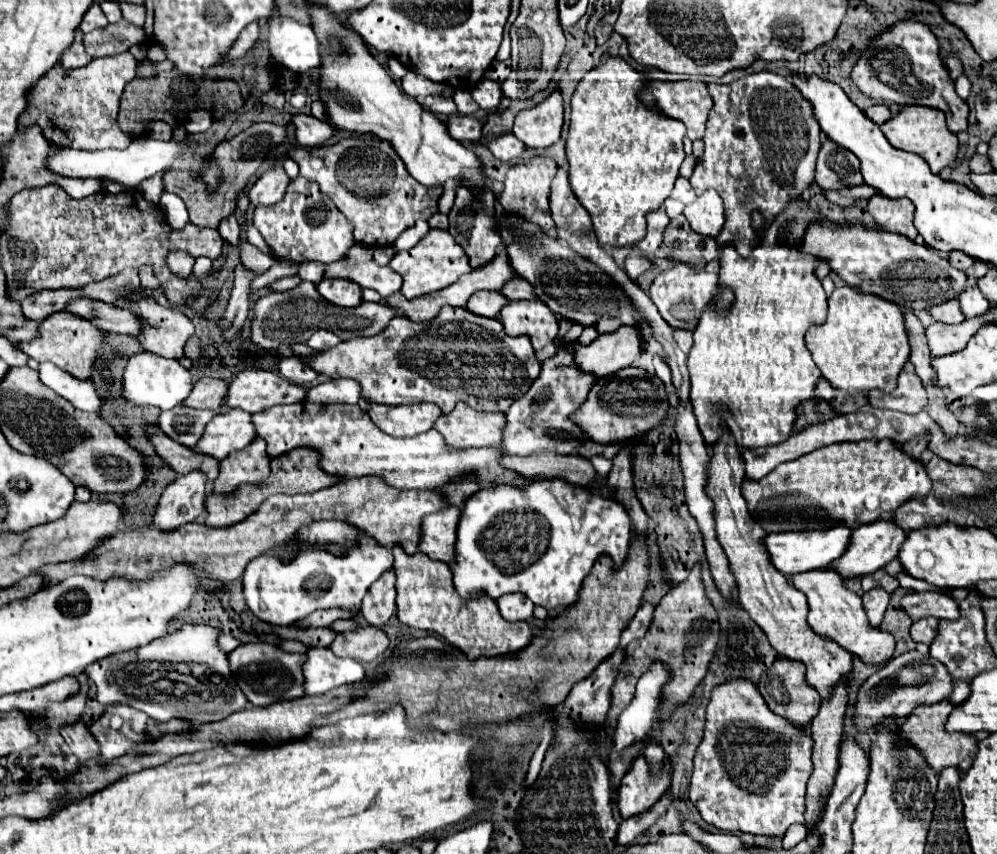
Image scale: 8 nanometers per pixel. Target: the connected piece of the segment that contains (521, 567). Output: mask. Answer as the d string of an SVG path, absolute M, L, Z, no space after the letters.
M540 479L530 487L486 487L466 499L458 519L454 563L450 565L454 585L462 599L486 595L498 601L506 593L524 593L534 605L544 609L572 607L578 601L582 581L588 577L598 557L608 555L614 567L622 567L632 537L632 523L620 503L602 493L568 483L566 479Z

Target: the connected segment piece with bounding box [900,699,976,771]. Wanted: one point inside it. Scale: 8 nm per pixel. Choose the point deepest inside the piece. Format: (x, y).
(925, 727)

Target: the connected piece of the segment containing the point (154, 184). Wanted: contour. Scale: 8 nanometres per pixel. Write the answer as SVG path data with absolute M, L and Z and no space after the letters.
M154 175L150 179L144 181L142 187L138 187L138 191L146 197L146 201L150 203L158 203L160 201L160 195L162 195L162 175Z

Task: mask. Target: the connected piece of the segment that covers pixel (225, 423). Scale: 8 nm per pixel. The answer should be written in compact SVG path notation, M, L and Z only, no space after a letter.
M228 409L226 413L216 415L204 429L200 441L192 451L210 455L218 461L228 457L232 451L246 447L254 439L254 427L246 411Z

